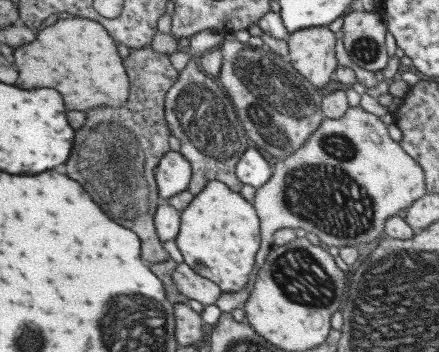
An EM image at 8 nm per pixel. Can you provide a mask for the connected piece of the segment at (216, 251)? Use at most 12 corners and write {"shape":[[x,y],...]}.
{"shape":[[207,181],[180,210],[183,262],[222,292],[249,280],[253,205]]}

